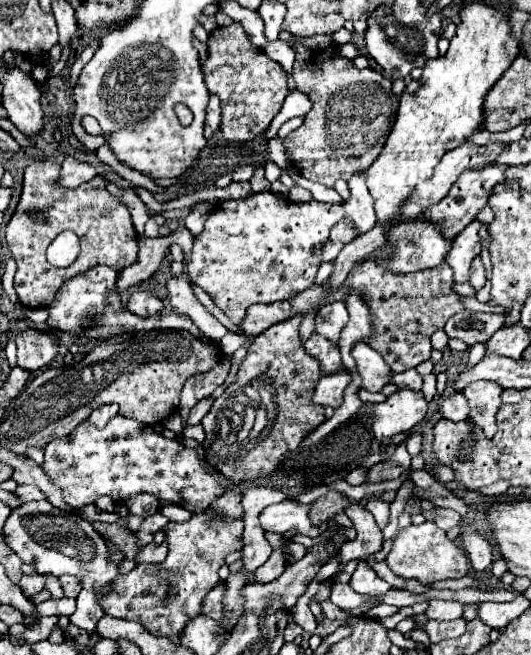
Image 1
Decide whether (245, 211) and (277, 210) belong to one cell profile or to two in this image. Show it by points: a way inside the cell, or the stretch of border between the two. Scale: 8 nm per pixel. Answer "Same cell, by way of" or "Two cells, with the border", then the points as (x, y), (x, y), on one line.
Same cell, by way of (256, 221)

